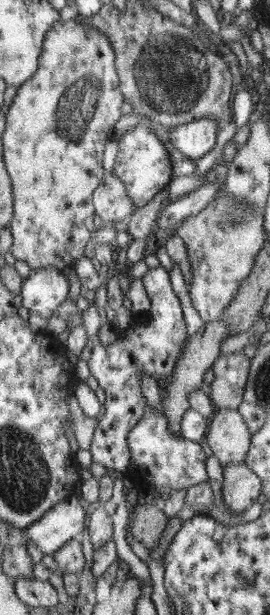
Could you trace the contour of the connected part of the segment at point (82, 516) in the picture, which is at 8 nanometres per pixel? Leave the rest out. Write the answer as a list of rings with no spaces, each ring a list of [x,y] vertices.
[[[74,497],[45,511],[39,521],[23,530],[44,555],[56,554],[73,539],[80,539],[88,523],[89,510],[84,509],[79,498]]]

